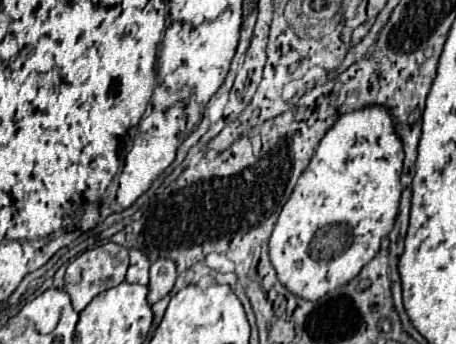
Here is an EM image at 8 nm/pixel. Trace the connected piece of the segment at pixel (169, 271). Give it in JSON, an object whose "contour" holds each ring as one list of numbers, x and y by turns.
{"contour":[[158,259,156,263,152,263,150,267,150,293,148,293,148,301,156,303,162,297,166,297,174,283,176,283,176,263,172,259]]}

